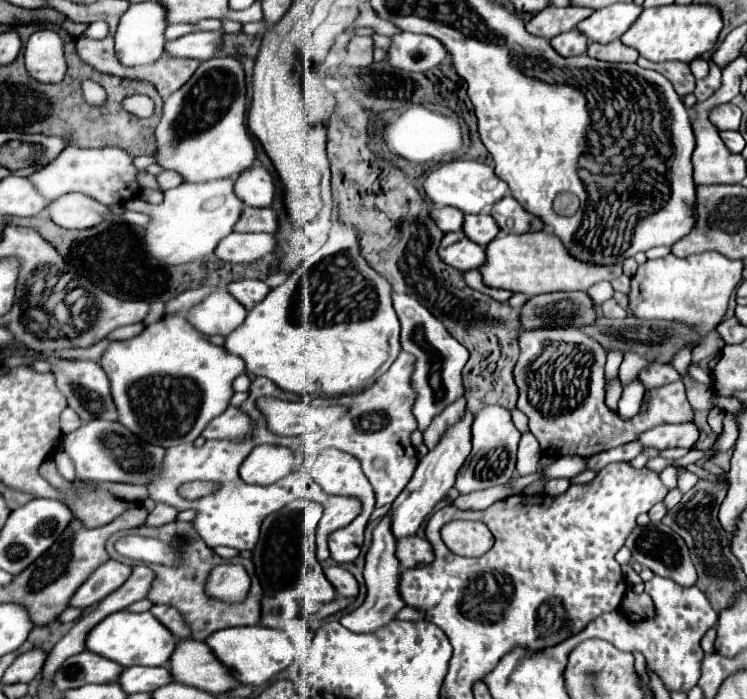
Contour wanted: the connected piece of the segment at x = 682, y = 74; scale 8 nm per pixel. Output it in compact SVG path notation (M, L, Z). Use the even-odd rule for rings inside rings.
M639 57L637 65L645 67L645 69L655 69L657 73L663 73L673 83L673 87L675 87L679 97L685 97L685 95L693 93L693 89L695 89L695 77L693 77L693 73L691 73L687 63L679 63L679 61L651 63L651 61Z

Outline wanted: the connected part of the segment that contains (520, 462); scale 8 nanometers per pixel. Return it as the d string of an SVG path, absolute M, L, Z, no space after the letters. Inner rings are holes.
M523 433L521 443L519 443L519 453L517 453L517 473L519 475L531 475L539 469L539 459L541 459L541 447L537 439L531 433Z

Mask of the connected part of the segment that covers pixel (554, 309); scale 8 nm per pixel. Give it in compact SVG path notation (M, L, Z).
M545 293L531 297L521 309L523 331L551 325L589 325L595 321L595 307L587 293Z

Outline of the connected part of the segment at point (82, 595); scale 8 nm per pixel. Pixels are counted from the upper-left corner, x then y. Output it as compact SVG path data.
M109 559L103 567L99 567L77 589L77 593L71 599L71 605L85 609L85 607L91 607L91 605L99 603L101 599L105 599L109 593L117 591L127 581L127 577L131 575L131 569L133 569L131 565L125 565L125 563Z

